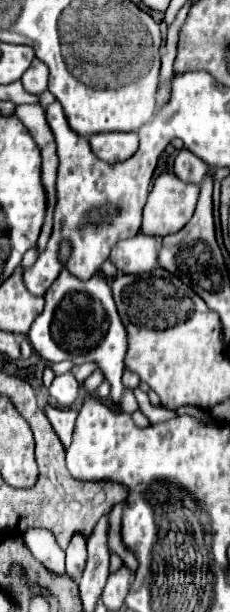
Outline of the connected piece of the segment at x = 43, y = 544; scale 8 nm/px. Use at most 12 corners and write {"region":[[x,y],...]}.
{"region":[[28,528],[22,540],[48,570],[64,572],[64,550],[50,530]]}

